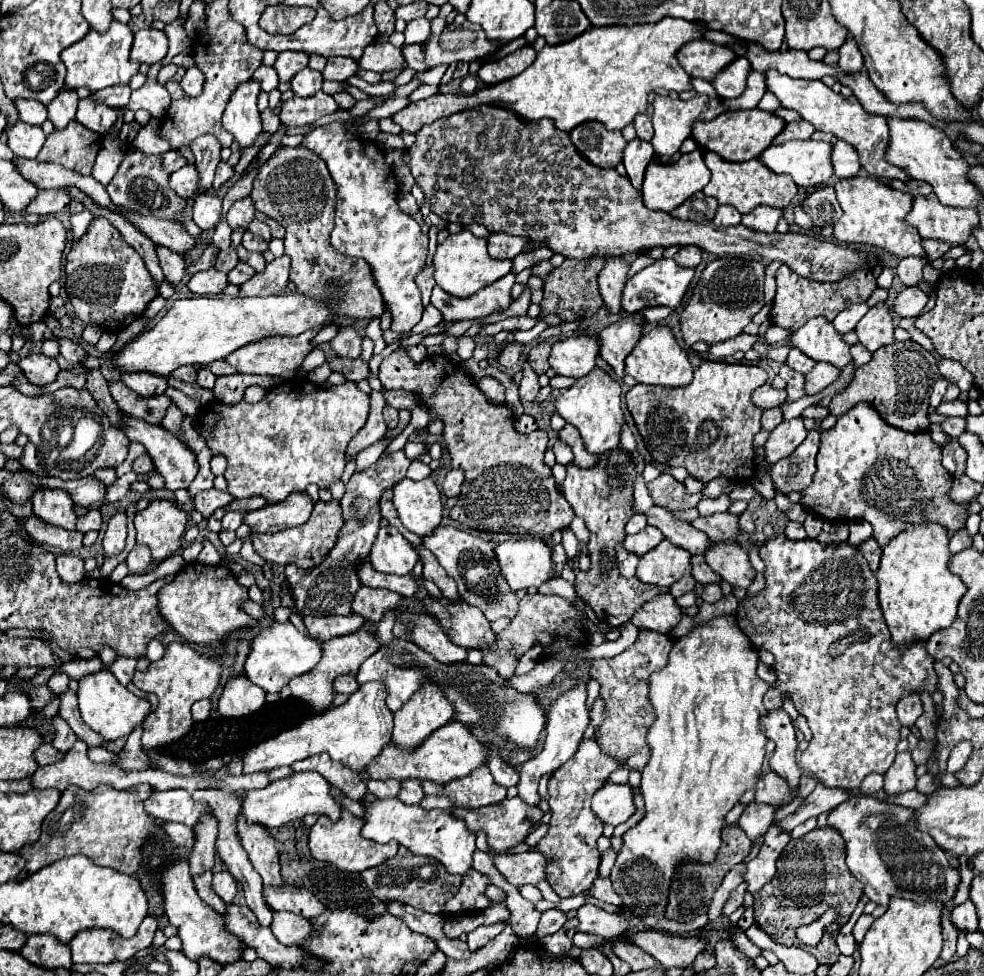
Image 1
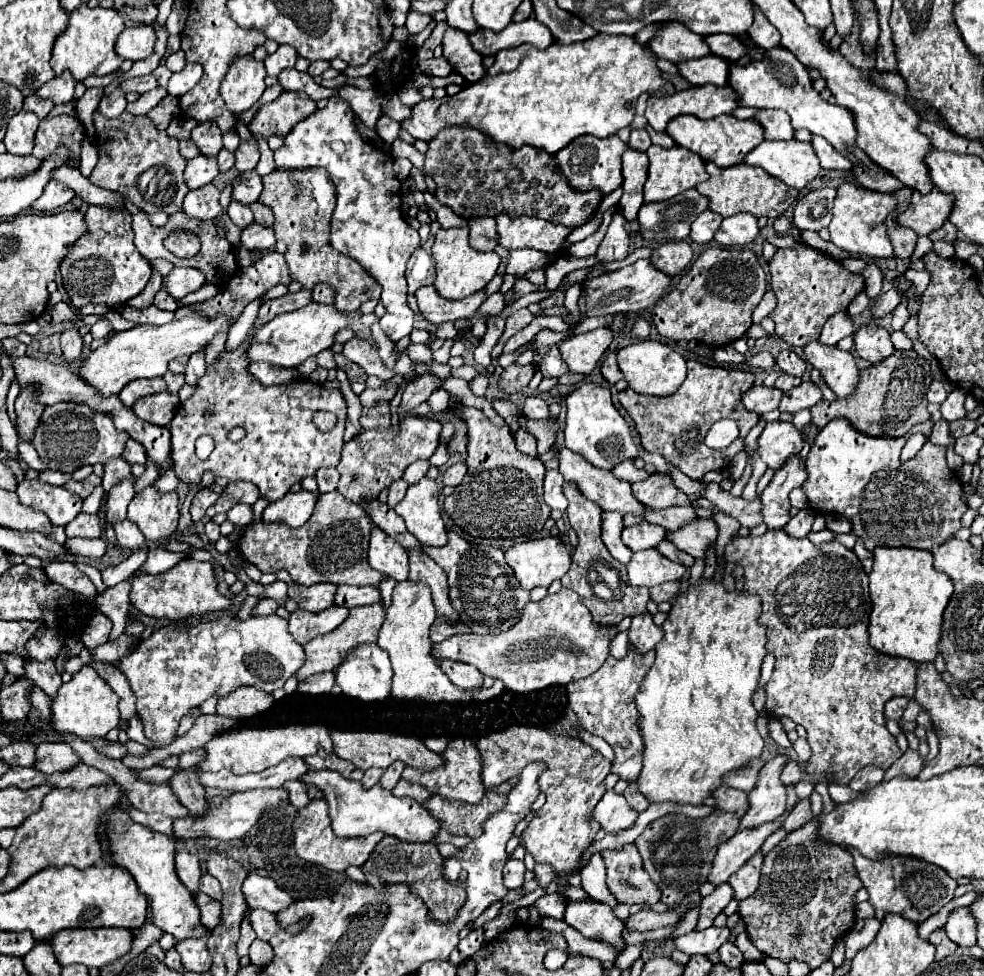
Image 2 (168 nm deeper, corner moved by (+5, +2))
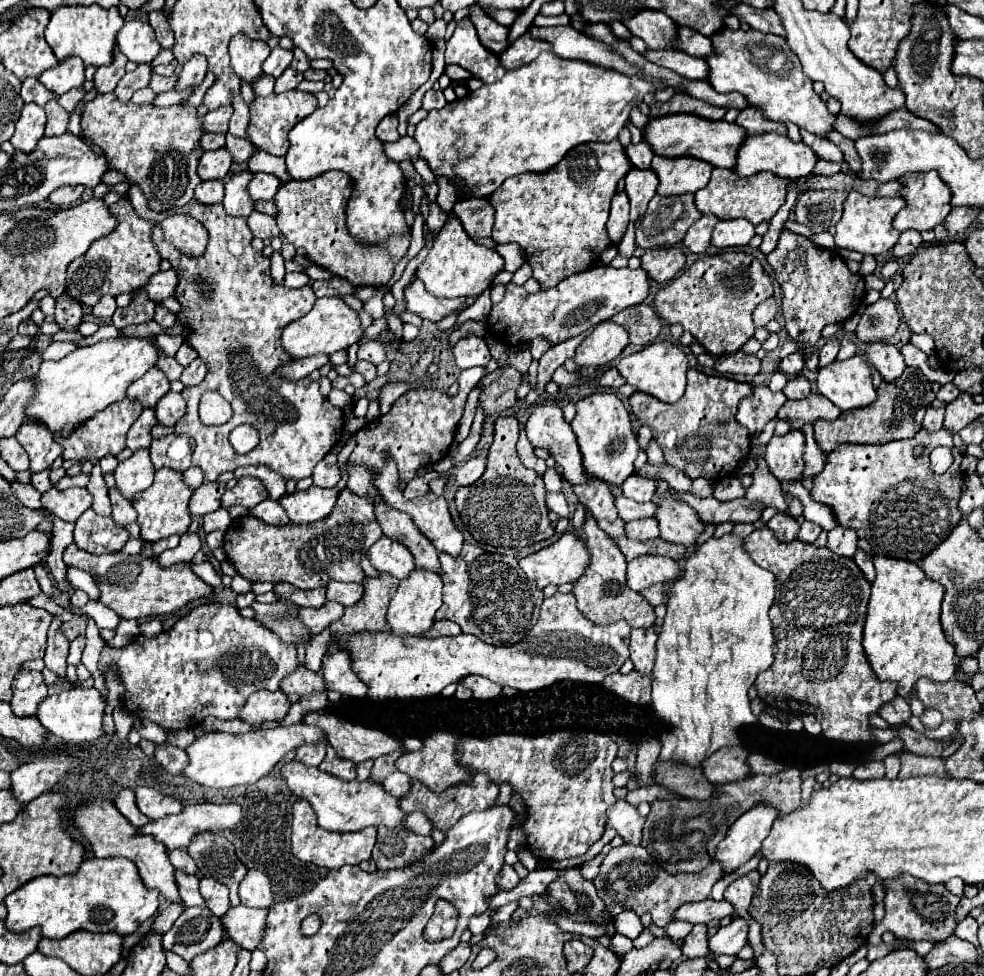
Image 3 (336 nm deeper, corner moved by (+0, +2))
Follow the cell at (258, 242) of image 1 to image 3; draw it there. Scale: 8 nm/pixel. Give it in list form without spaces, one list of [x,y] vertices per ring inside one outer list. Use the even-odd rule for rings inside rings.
[[[253,211],[247,221],[249,221],[249,227],[251,227],[253,237],[257,237],[257,239],[261,239],[261,241],[273,239],[273,237],[279,235],[277,223],[275,223],[275,219],[269,217],[269,215],[263,215],[263,213],[259,213],[259,211]]]

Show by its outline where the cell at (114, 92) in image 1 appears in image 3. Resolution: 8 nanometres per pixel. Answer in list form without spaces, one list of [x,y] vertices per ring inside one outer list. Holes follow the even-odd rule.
[[[151,75],[151,81],[149,81],[149,89],[153,93],[163,93],[163,91],[171,91],[173,85],[177,81],[177,75],[171,75],[171,77],[161,77],[161,75]]]

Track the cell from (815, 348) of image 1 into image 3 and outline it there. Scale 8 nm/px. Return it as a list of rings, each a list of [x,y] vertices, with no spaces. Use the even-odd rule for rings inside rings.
[[[853,355],[845,361],[835,359],[831,365],[821,367],[817,373],[817,389],[841,411],[865,407],[877,397],[871,367],[867,367],[861,355]]]

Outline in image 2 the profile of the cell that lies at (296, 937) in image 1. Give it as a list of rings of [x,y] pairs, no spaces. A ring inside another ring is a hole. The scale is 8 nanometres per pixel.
[[[248,909],[244,917],[250,921],[252,929],[256,931],[256,937],[262,941],[268,941],[274,935],[274,931],[278,931],[278,921],[274,919],[274,913]]]

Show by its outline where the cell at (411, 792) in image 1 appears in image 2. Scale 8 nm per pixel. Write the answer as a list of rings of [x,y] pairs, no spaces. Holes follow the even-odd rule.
[[[394,761],[388,769],[384,769],[384,775],[382,775],[382,779],[380,779],[380,785],[382,785],[384,789],[392,789],[392,787],[398,783],[398,779],[400,779],[402,769],[404,769],[404,765],[402,765],[400,761]]]

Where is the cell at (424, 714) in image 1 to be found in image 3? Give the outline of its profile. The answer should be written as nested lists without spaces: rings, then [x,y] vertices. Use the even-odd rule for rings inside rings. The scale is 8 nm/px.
[[[415,569],[407,579],[399,581],[399,589],[391,599],[387,611],[387,623],[391,625],[391,633],[399,637],[423,637],[435,621],[435,613],[441,607],[441,589],[443,581],[433,571],[419,571]]]

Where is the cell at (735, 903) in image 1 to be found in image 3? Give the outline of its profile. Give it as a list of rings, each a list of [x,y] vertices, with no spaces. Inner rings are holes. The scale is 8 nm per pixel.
[[[693,925],[691,933],[683,941],[683,955],[693,957],[705,957],[709,953],[707,947],[707,925]]]

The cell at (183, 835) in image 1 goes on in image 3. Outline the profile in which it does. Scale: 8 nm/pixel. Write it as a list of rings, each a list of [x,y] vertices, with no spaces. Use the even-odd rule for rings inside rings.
[[[123,789],[123,791],[115,797],[115,805],[117,805],[117,809],[119,809],[135,827],[151,823],[151,819],[147,819],[147,815],[143,815],[143,813],[137,809],[137,805],[135,805],[135,795],[133,795],[131,789]]]

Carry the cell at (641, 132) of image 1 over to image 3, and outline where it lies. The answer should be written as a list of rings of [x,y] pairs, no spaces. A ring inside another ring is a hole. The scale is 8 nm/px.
[[[643,139],[643,141],[637,143],[637,145],[629,145],[629,147],[627,147],[627,155],[629,155],[629,159],[631,159],[631,163],[633,163],[635,167],[639,167],[639,169],[649,169],[651,159],[653,159],[653,149],[651,149],[651,145]]]

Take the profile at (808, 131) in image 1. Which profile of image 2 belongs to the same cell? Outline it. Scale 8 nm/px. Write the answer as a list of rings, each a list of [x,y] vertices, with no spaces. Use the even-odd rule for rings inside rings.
[[[758,111],[754,115],[754,121],[758,121],[764,129],[764,139],[792,139],[794,129],[790,127],[790,119],[786,119],[784,111]]]

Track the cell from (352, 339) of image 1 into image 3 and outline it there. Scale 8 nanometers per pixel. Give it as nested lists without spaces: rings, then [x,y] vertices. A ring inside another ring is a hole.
[[[379,339],[361,341],[359,351],[357,351],[357,359],[365,359],[373,365],[379,365],[381,361],[385,361],[385,345]]]

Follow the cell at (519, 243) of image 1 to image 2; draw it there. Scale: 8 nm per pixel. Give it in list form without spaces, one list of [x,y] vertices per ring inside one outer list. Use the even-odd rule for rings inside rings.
[[[470,217],[468,229],[470,229],[470,247],[478,251],[492,251],[498,245],[494,217]]]

